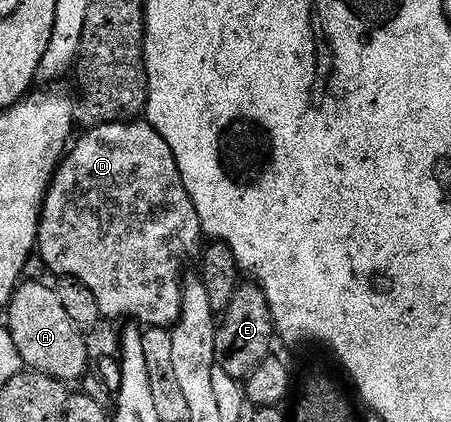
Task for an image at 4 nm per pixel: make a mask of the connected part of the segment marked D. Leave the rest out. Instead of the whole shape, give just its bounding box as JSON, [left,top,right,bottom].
[37,119,204,329]

